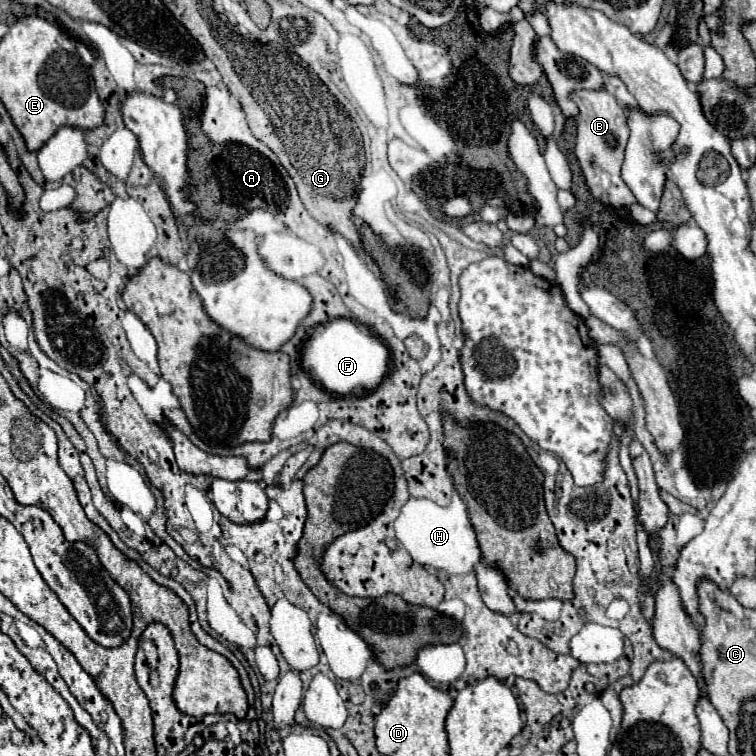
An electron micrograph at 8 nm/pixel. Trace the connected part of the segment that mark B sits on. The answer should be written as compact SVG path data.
M579 90L579 92L573 92L571 98L579 106L575 156L583 170L589 192L593 194L595 200L613 208L637 204L633 192L627 188L627 184L621 178L623 152L625 152L627 136L629 136L623 108L617 104L615 96L609 94L607 90Z

